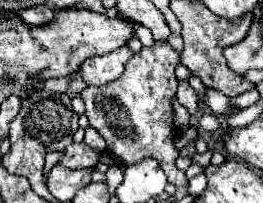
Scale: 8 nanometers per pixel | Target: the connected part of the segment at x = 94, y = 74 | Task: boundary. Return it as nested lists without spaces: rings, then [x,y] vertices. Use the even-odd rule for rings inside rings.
[[[125,45],[125,49],[117,49],[117,53],[107,53],[105,57],[91,57],[89,61],[85,61],[85,65],[81,65],[81,77],[85,79],[87,85],[95,85],[95,87],[107,85],[119,79],[131,55],[133,53]]]

